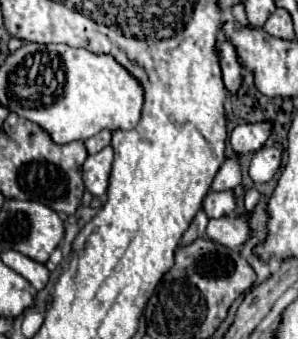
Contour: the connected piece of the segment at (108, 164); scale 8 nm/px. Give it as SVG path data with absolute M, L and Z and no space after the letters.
M104 147L100 153L90 155L82 167L82 179L86 189L92 195L102 197L106 193L108 187L108 177L110 177L110 169L112 169L112 159L114 159L114 151L112 147Z

